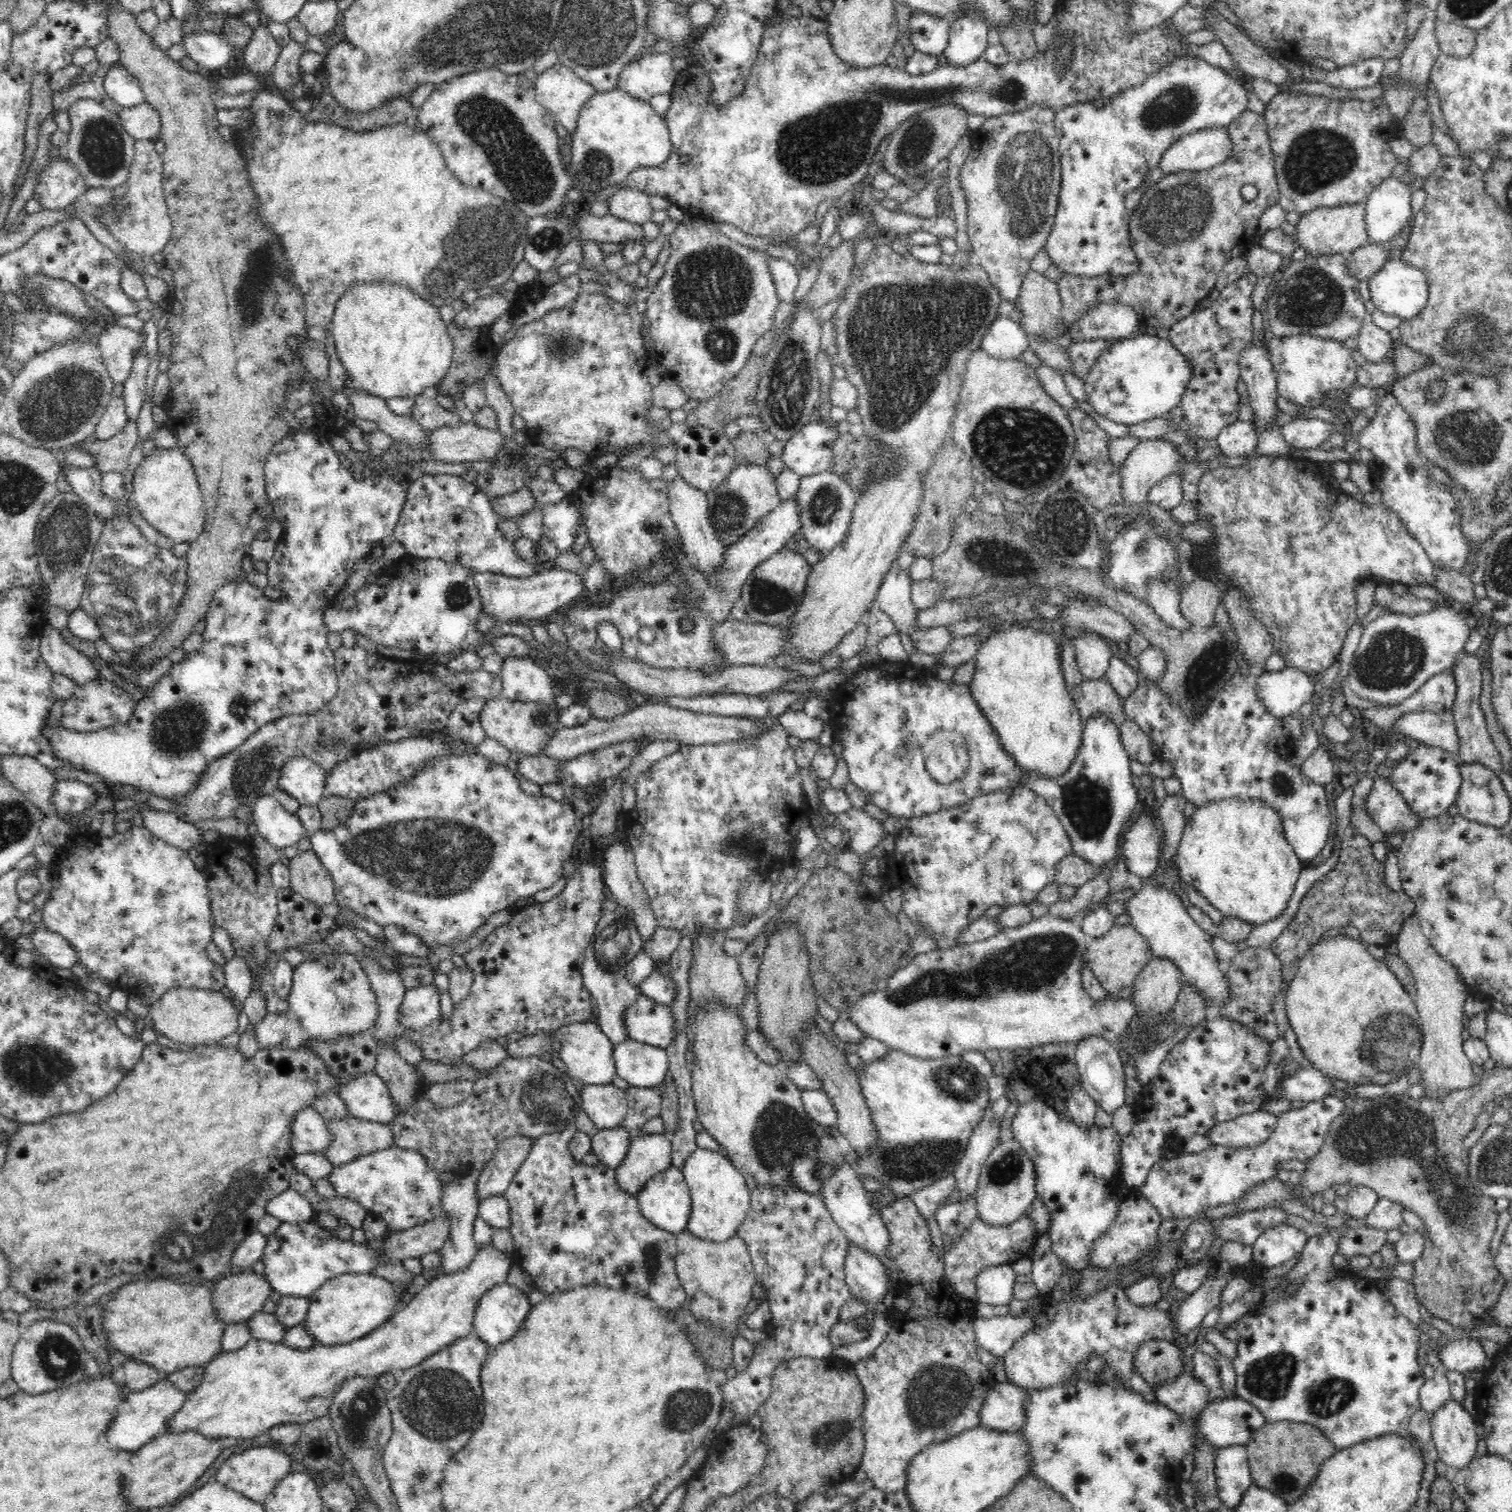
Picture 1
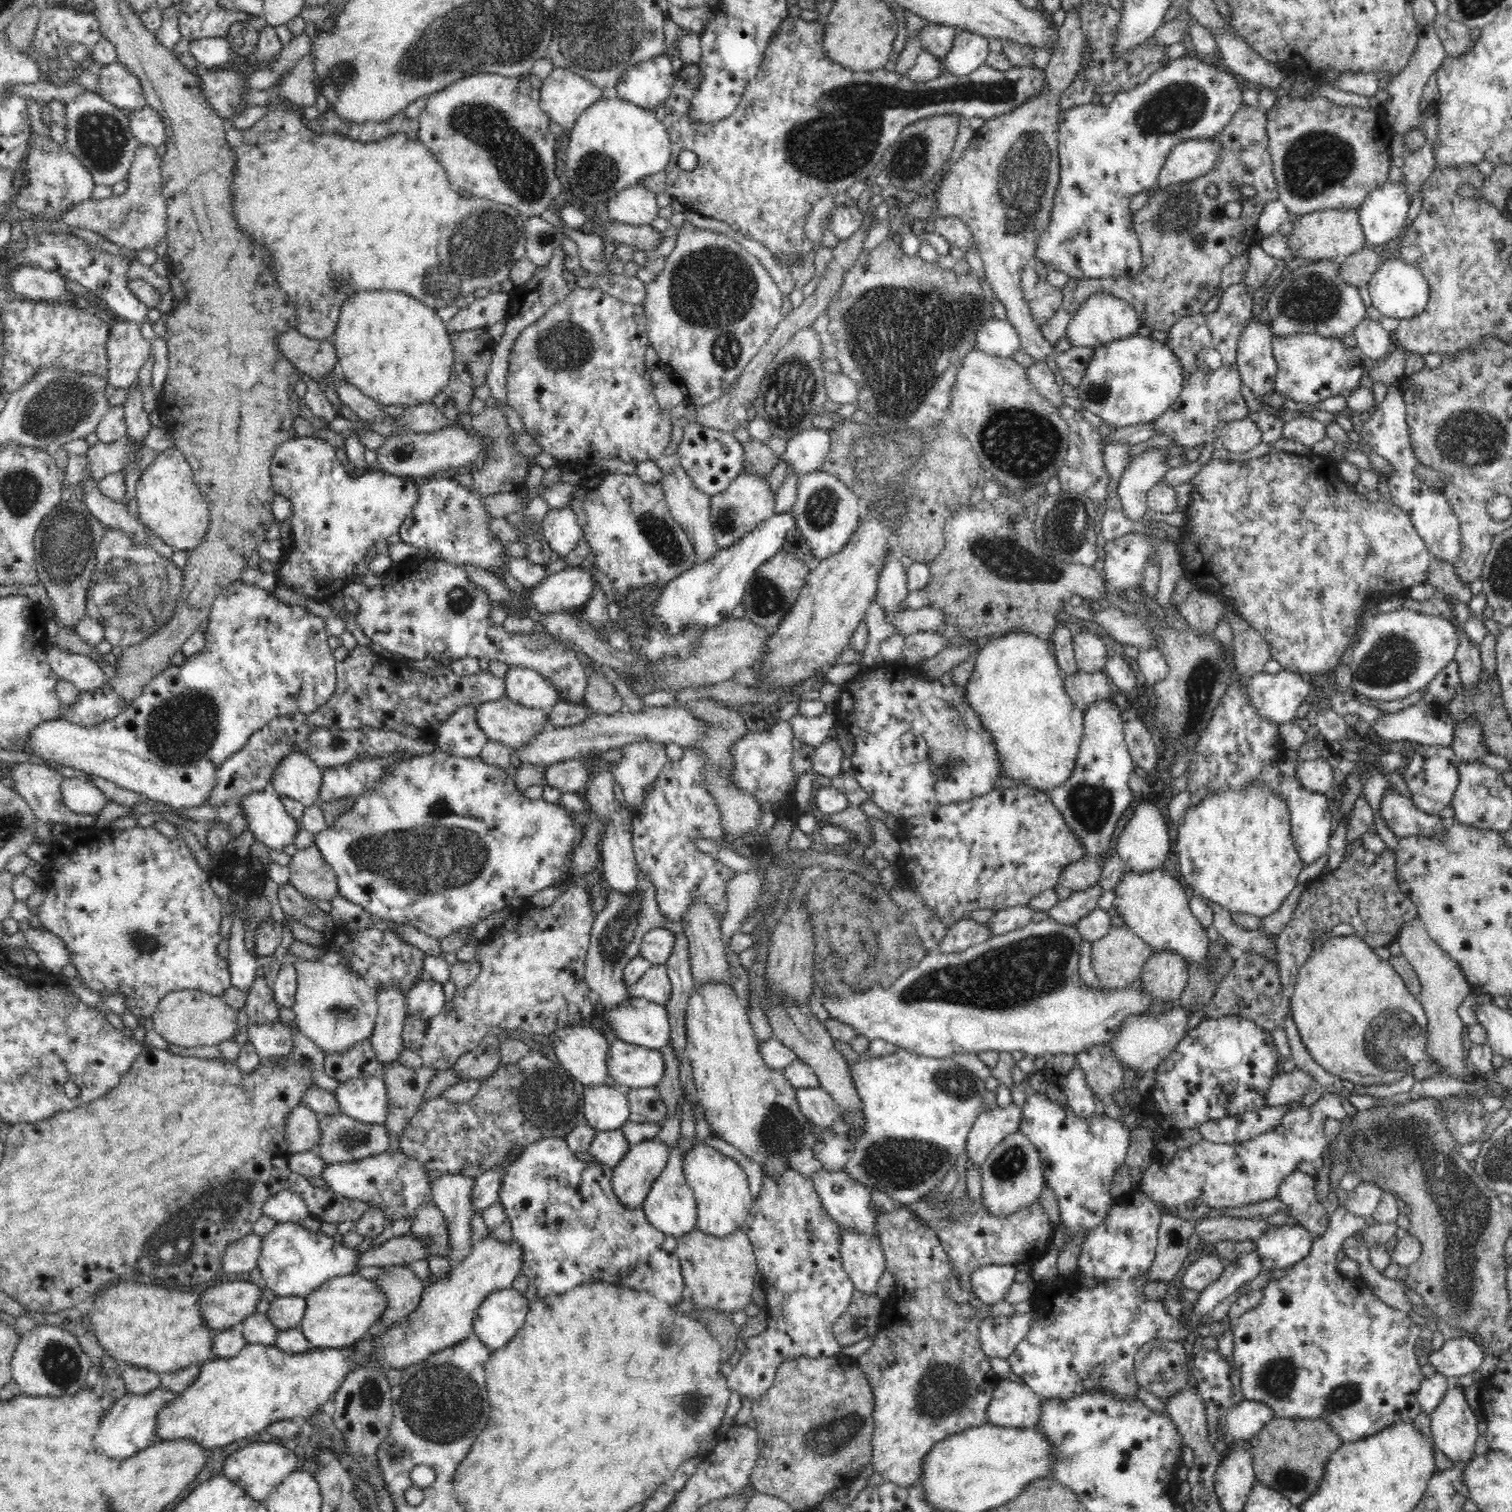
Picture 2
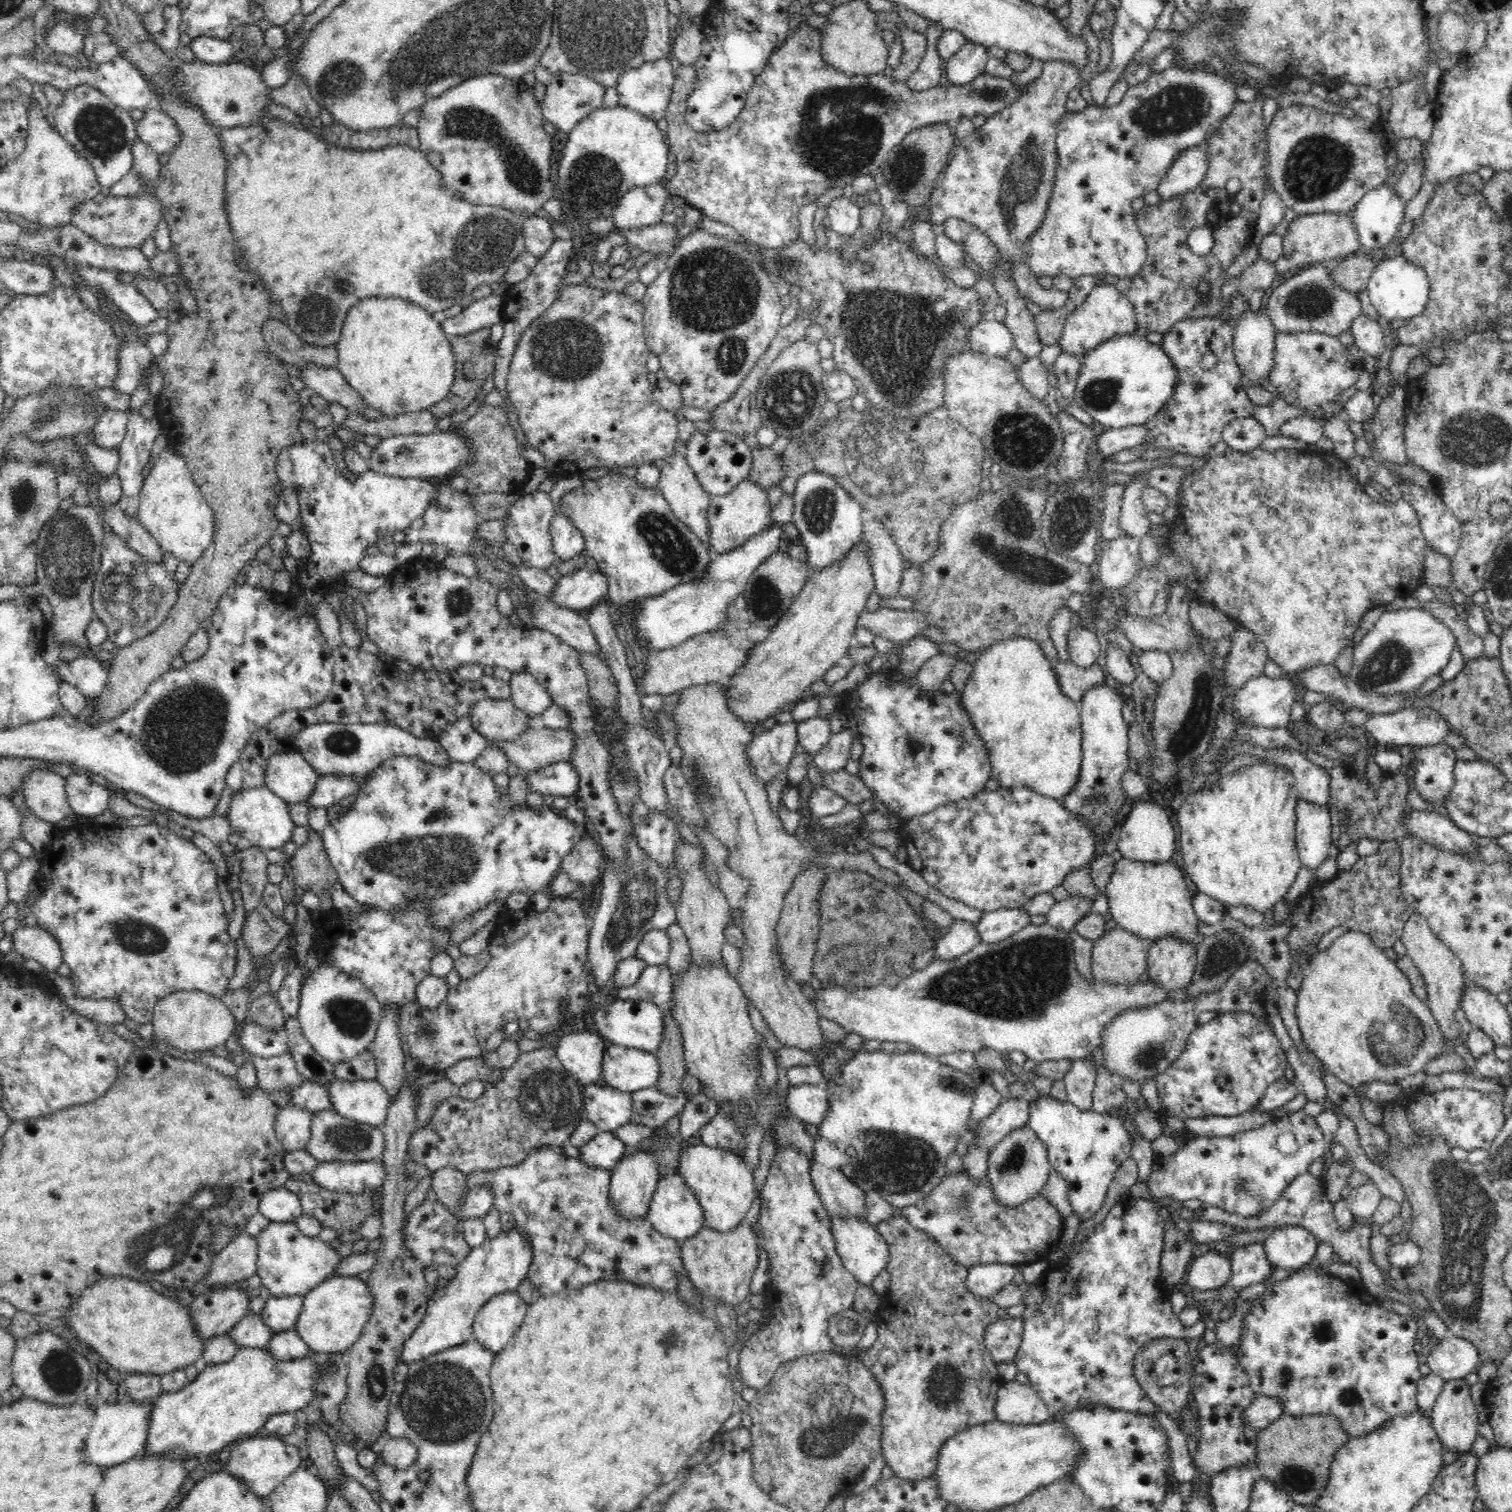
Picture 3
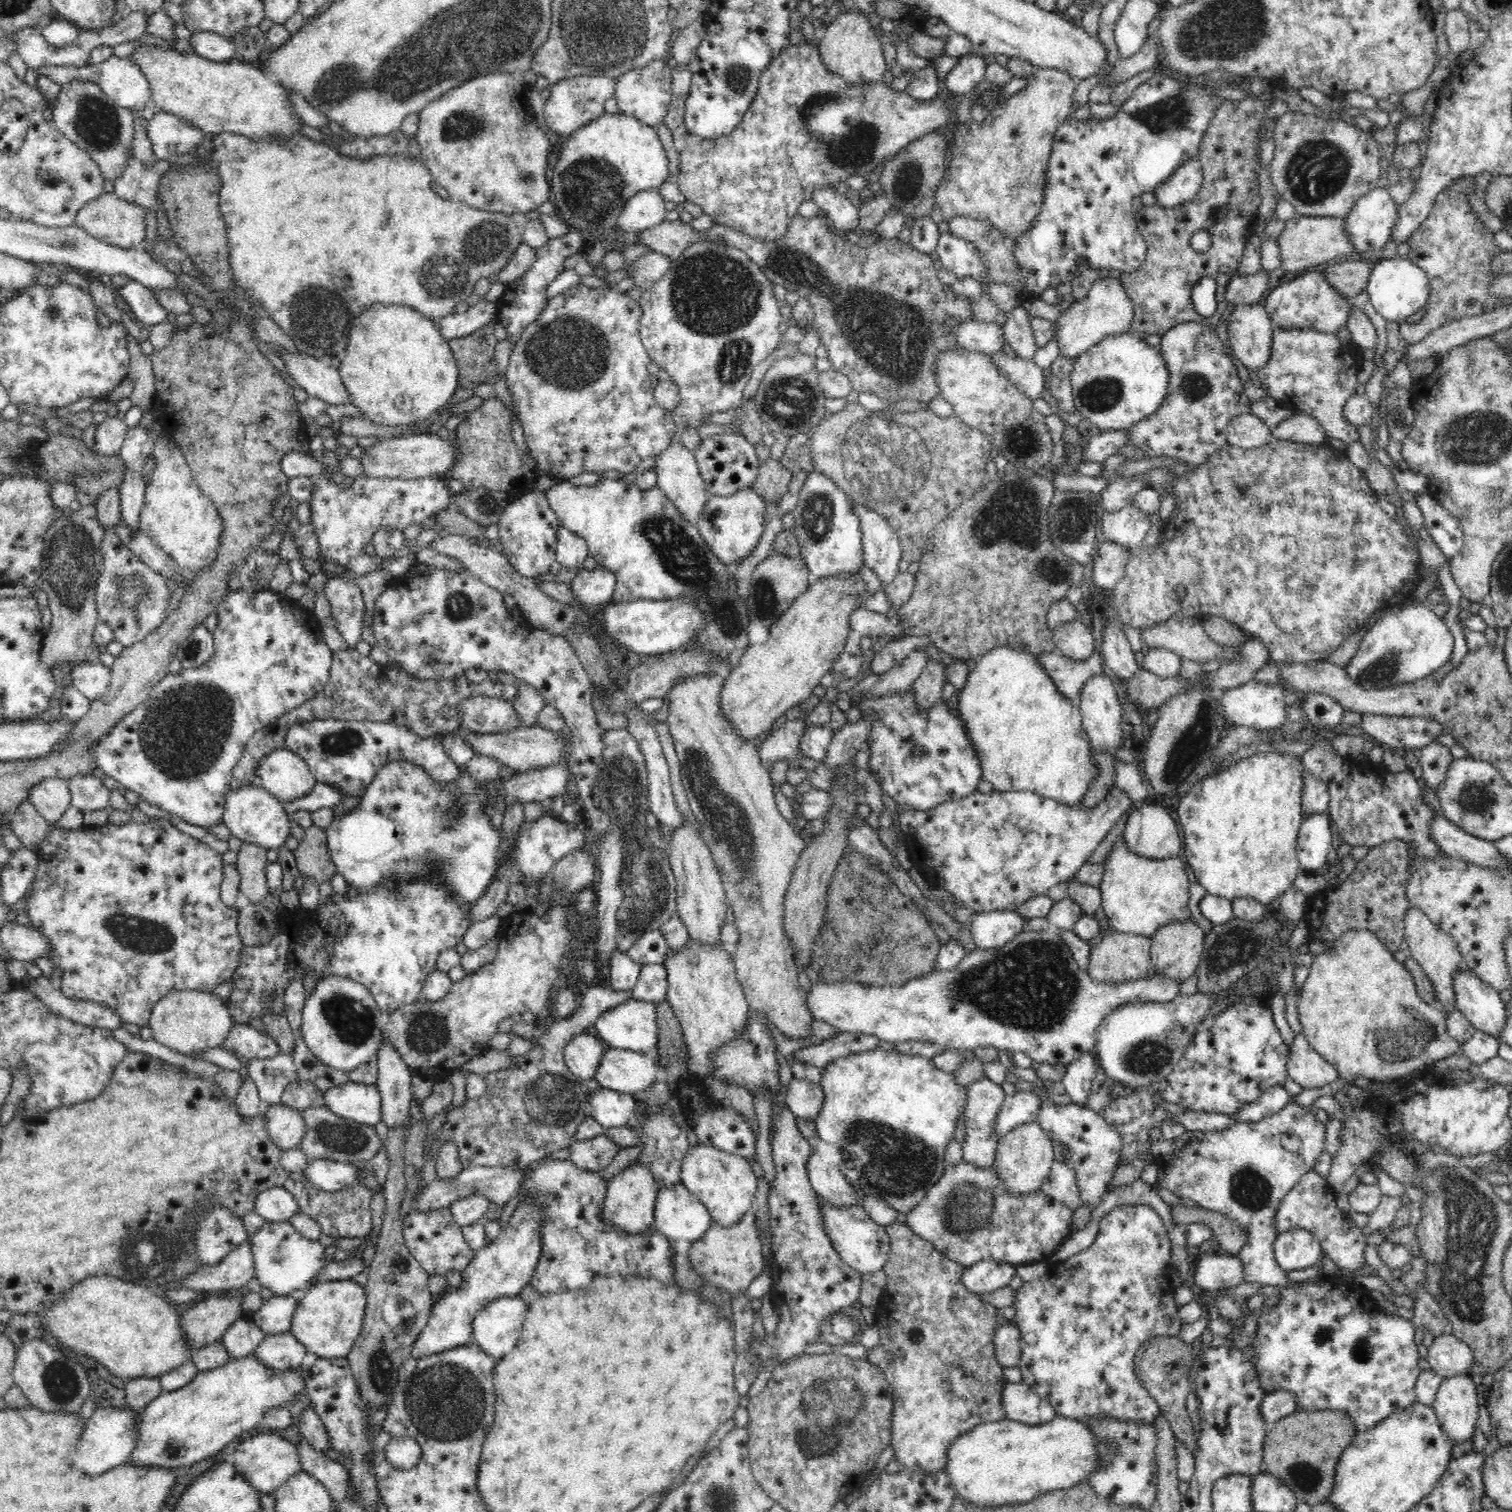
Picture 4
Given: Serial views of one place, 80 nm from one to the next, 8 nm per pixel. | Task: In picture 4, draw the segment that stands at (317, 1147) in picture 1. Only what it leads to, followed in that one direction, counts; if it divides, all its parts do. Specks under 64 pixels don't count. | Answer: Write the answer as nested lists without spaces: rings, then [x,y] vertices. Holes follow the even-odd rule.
[[[284,1103],[272,1105],[268,1112],[268,1135],[282,1151],[299,1148],[304,1138],[304,1117],[298,1109]]]

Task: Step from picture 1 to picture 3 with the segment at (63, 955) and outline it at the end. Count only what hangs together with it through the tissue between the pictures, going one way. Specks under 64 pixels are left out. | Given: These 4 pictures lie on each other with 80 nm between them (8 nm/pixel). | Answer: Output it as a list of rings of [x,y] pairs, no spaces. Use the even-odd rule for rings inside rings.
[[[21,924],[10,936],[14,952],[18,952],[25,960],[37,960],[48,972],[57,972],[60,964],[64,962],[60,944],[46,929]]]

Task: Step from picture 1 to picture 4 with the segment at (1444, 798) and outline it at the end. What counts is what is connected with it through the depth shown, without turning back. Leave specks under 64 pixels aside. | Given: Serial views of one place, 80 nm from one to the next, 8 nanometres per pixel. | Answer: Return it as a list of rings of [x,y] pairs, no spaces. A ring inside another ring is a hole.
[[[1431,743],[1420,750],[1420,755],[1421,779],[1430,790],[1436,792],[1448,778],[1448,770],[1454,760],[1451,750],[1442,744]]]

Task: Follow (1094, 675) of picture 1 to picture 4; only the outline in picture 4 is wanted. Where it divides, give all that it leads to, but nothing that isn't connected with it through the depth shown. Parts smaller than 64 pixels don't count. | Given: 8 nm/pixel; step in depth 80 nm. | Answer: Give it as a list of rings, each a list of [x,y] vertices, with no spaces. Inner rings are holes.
[[[1075,619],[1060,624],[1052,632],[1052,639],[1056,643],[1056,651],[1078,662],[1088,660],[1095,652],[1092,629]]]

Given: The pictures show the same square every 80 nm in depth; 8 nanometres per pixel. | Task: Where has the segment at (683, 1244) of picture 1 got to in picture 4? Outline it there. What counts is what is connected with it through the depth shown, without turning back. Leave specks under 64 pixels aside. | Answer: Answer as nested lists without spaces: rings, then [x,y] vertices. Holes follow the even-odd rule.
[[[749,1212],[737,1223],[730,1227],[720,1227],[712,1222],[700,1240],[695,1240],[687,1256],[693,1270],[706,1281],[710,1287],[724,1289],[732,1297],[741,1297],[747,1294],[750,1284],[764,1268],[762,1257],[762,1242],[756,1228],[756,1214]]]

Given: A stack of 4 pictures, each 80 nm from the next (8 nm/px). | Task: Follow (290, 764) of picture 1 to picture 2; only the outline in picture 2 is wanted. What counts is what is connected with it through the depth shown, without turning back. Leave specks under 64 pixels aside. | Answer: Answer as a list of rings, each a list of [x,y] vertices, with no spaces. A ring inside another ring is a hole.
[[[293,753],[274,768],[270,790],[298,800],[305,808],[313,806],[320,796],[324,769],[306,753]]]

